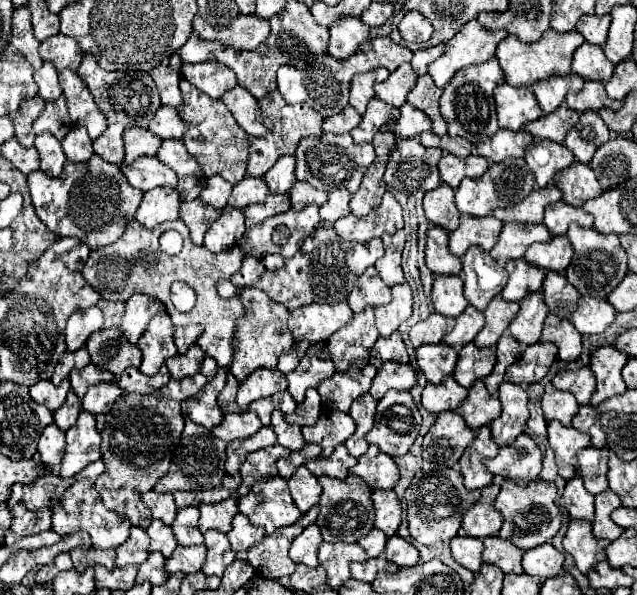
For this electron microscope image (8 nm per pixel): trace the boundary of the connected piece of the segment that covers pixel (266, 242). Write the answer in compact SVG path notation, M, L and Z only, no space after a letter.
M318 205L304 207L302 211L286 211L266 219L260 225L254 225L246 231L244 239L250 247L250 255L266 257L268 253L282 253L288 257L302 239L310 235L320 223Z

